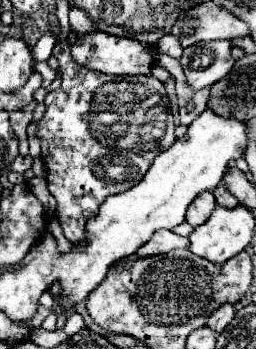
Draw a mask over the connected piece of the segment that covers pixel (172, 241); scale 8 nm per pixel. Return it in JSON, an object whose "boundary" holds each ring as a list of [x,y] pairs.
{"boundary":[[[157,230],[153,232],[151,240],[137,250],[139,256],[153,256],[153,254],[165,254],[173,248],[189,248],[189,240],[175,234],[173,230]]]}

